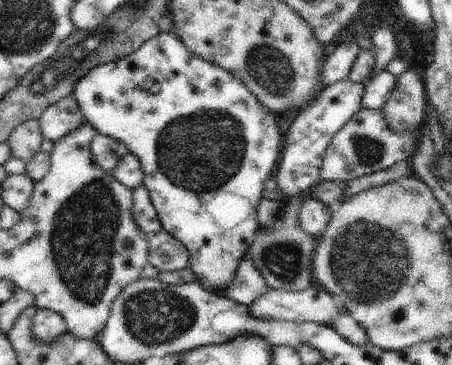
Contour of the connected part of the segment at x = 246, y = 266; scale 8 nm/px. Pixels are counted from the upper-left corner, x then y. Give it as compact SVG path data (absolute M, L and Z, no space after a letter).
M243 259L236 270L234 281L220 296L235 300L240 304L252 305L270 291L264 276L252 259Z

